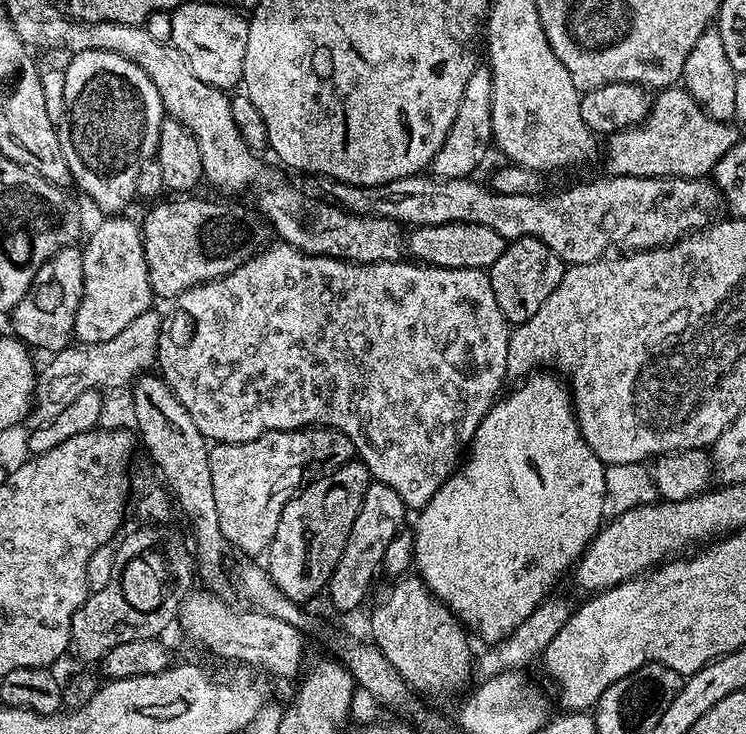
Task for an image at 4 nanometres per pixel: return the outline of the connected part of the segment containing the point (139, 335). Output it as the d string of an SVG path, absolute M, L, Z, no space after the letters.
M151 308L142 312L129 325L124 326L121 333L106 339L104 342L71 344L55 353L49 359L51 361L37 371L34 390L32 391L32 407L26 417L27 423L32 426L46 424L58 417L58 414L80 394L92 389L107 390L125 387L144 371L151 369L148 367L153 367L156 364L157 342L160 337L160 329L164 325L162 316L159 316L156 311L157 309Z

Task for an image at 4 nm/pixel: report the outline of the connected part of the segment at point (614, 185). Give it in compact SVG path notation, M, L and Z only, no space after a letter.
M421 174L398 178L389 184L378 186L354 186L327 178L319 181L325 197L331 198L340 207L359 216L377 216L383 220L394 220L404 226L438 226L440 223L477 223L497 231L508 242L529 236L546 242L554 254L565 265L585 264L601 259L613 249L625 253L645 252L648 248L662 248L676 243L677 240L700 229L708 227L721 215L722 197L715 183L708 178L691 180L685 176L614 176L604 174L601 180L592 180L589 184L576 184L565 192L556 192L553 196L537 194L498 194L475 184L475 179L441 180L439 176Z

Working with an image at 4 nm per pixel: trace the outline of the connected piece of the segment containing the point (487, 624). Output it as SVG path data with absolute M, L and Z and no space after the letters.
M532 374L517 384L520 385L508 397L505 395L497 399L496 403L489 408L482 422L477 426L476 432L470 437L472 449L469 452L467 449L466 459L449 476L448 481L438 489L434 498L430 498L427 506L419 509L417 516L420 517L416 520L416 528L414 527L415 571L424 581L424 585L432 591L433 596L464 625L465 629L473 633L476 631L485 640L483 643L488 646L496 644L499 640L505 640L515 628L522 626L522 622L526 622L526 618L530 618L530 614L534 614L536 607L543 600L547 600L555 589L552 587L555 586L556 579L567 568L569 571L575 565L606 520L604 514L606 482L603 480L606 465L598 458L598 454L594 454L594 450L590 450L590 446L586 446L582 438L580 423L576 421L571 391L554 374Z

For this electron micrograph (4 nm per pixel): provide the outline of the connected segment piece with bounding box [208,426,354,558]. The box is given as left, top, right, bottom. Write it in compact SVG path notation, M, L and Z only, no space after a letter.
M309 426L297 431L294 439L300 448L288 448L290 436L286 432L267 432L245 444L213 443L209 447L218 526L222 526L222 534L229 545L245 552L248 558L256 558L259 552L260 555L267 553L286 502L296 495L306 478L317 471L319 460L324 467L321 469L331 470L347 464L354 456L350 438L337 428Z

